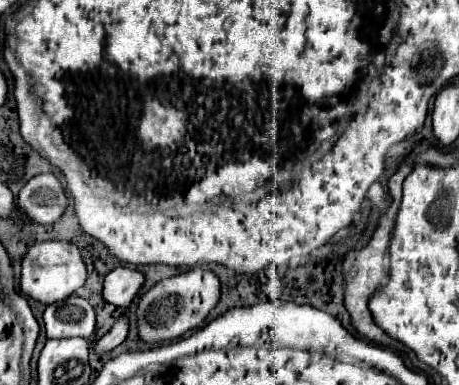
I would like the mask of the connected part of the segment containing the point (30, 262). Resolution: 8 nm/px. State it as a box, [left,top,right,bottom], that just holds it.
[19,241,87,305]

